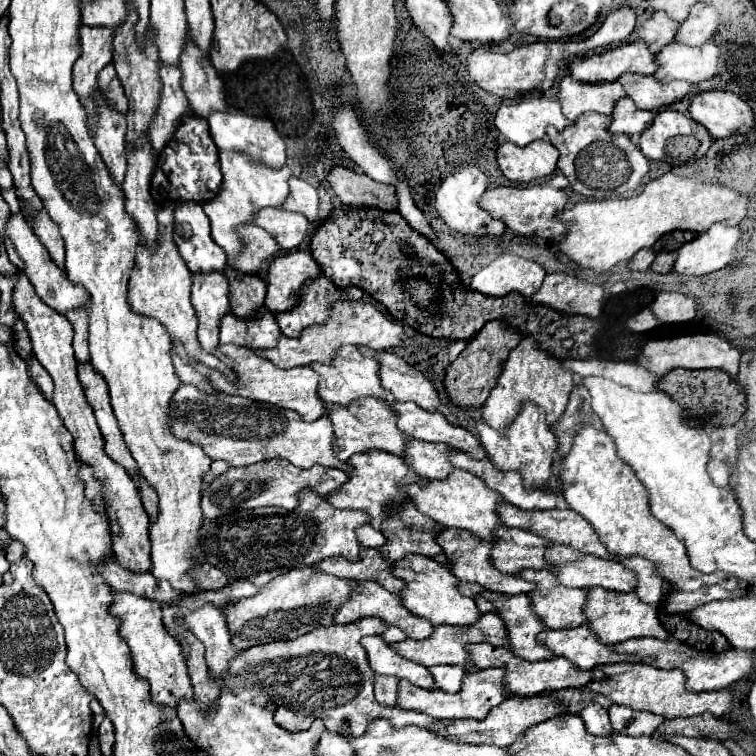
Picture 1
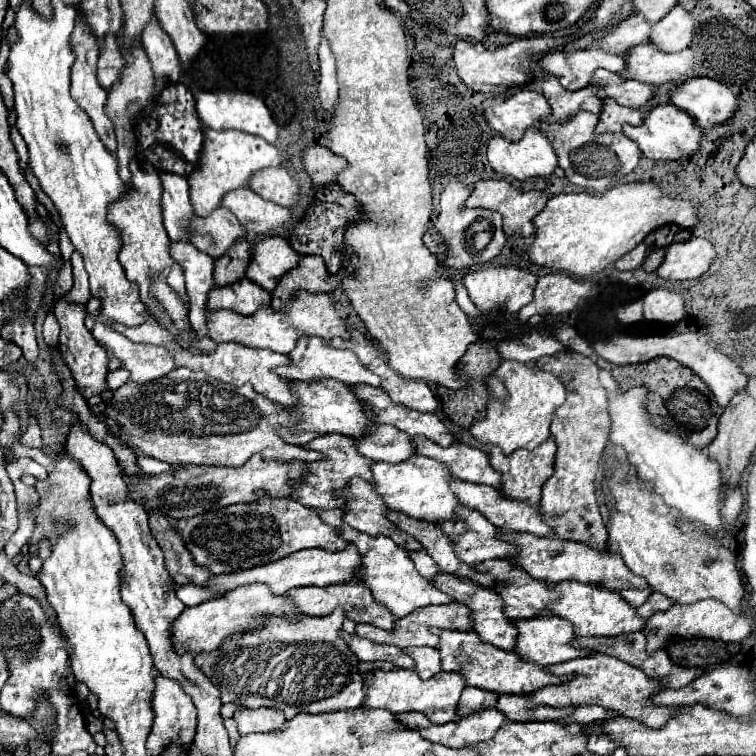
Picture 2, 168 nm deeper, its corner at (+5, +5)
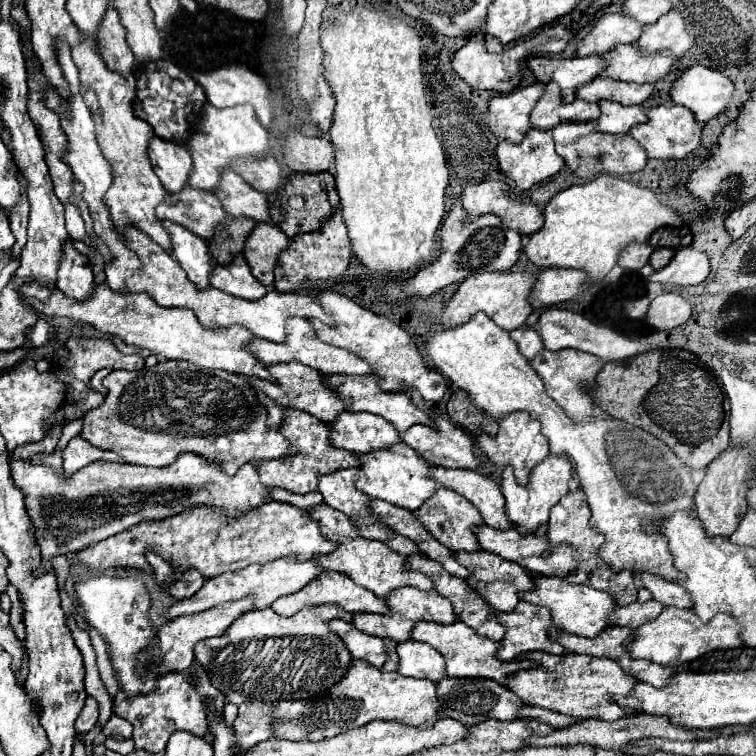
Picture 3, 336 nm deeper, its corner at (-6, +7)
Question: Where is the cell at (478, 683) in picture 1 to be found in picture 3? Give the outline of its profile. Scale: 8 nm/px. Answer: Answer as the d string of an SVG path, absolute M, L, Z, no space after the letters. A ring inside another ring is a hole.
M353 660L343 684L337 684L327 696L313 700L273 702L273 736L283 740L323 740L359 728L371 720L401 720L411 726L431 726L441 712L437 684L431 680L405 678L399 672L381 672L365 660Z

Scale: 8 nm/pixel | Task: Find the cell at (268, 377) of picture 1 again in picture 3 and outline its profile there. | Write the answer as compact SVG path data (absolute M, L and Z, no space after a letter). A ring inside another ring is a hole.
M101 284L101 286L97 286L95 294L85 302L71 300L71 298L63 296L63 292L57 290L43 304L35 304L35 308L39 308L39 314L43 314L43 316L67 316L67 318L87 322L103 334L117 334L127 344L147 348L147 350L151 350L151 354L167 358L167 360L187 360L199 368L225 370L225 372L233 372L233 374L255 376L261 380L277 382L275 378L269 376L269 370L265 368L265 364L249 350L247 342L253 336L247 328L205 330L195 320L195 314L191 310L159 308L153 302L143 302L139 308L139 296L147 296L147 294L135 294L135 292L121 294L121 292L107 288L107 284Z

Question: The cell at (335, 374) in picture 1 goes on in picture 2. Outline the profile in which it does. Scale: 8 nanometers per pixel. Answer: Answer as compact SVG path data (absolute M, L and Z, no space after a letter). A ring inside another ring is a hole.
M300 336L294 350L288 354L288 358L292 358L292 366L284 366L284 370L276 370L276 374L280 374L282 378L288 378L288 380L310 382L310 380L320 380L320 378L334 378L344 384L380 386L380 378L376 374L368 372L366 366L362 366L362 362L356 358L354 352L332 348L322 338L316 338L316 336Z

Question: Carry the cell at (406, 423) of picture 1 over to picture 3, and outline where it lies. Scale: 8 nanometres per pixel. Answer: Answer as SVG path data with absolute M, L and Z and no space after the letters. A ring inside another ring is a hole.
M333 374L333 376L327 376L327 384L331 384L331 388L335 388L341 396L351 396L351 400L353 400L351 410L353 412L369 412L369 414L383 416L387 422L395 424L395 428L399 428L399 432L405 432L413 424L435 426L435 422L431 418L427 418L427 412L423 412L421 408L417 408L411 402L409 396L383 392L379 388L379 376L375 376L375 374L367 374L367 376L341 376L341 374Z

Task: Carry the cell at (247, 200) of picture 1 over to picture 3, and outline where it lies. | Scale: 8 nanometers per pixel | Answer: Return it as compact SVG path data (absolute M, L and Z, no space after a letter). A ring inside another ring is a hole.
M207 104L207 108L203 108L203 118L199 120L199 128L195 130L195 136L191 136L191 144L187 144L187 148L195 160L189 184L193 188L213 192L219 186L223 172L231 168L231 160L235 158L259 160L269 154L271 144L269 144L269 132L259 124L259 120L255 120L255 112L249 104L221 108L221 110Z

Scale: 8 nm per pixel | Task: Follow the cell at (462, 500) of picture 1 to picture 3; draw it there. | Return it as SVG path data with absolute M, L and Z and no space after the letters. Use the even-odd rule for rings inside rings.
M399 444L399 448L389 448L387 452L369 452L369 454L359 456L359 460L363 460L363 468L359 468L357 488L361 492L371 494L377 500L385 500L389 504L401 502L399 504L401 508L415 512L421 508L421 504L427 498L431 498L441 488L441 484L429 476L431 464L425 462L425 458L419 456L407 444ZM403 504L407 504L407 506L403 506ZM415 504L417 504L417 508L415 508Z

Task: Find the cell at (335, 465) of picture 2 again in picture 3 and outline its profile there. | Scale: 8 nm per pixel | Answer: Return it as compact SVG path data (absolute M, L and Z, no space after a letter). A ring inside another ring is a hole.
M295 412L295 416L291 416L291 420L287 420L287 424L283 424L281 434L287 440L291 440L291 456L285 456L279 460L269 460L267 464L259 464L259 476L261 476L263 484L267 484L267 486L285 488L295 494L307 494L307 492L317 490L319 476L361 466L357 454L343 450L343 448L335 448L329 442L327 424L319 424L319 420L315 420L313 416L303 416L301 412Z

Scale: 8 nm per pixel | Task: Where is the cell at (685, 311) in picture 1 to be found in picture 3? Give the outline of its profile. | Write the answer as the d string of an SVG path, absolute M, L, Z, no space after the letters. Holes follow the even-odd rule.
M677 292L659 294L647 312L647 322L655 330L671 330L685 324L691 316L691 304Z

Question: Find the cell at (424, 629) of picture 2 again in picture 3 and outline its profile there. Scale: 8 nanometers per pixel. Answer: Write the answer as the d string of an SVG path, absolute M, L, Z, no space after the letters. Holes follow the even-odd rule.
M399 588L399 592L395 592L395 596L389 596L385 600L391 608L391 616L379 616L379 614L355 614L355 628L359 628L361 632L365 634L371 634L371 636L379 636L379 638L391 638L393 642L401 644L401 642L407 642L407 640L413 640L411 638L411 632L413 632L413 626L421 620L427 620L427 622L437 622L437 624L453 624L453 622L459 622L455 610L453 610L453 604L443 598L441 594L437 592L419 592L415 588Z

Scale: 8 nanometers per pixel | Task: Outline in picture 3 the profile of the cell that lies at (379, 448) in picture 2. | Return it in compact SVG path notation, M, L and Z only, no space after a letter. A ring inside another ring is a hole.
M343 412L331 428L331 444L347 448L355 454L367 454L371 450L387 450L401 444L397 428L381 416L367 412Z

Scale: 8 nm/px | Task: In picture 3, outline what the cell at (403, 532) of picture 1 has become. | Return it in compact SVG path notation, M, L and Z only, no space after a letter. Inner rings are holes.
M347 468L321 476L319 492L325 498L325 504L355 520L355 524L359 524L359 530L365 538L383 540L383 542L395 538L397 532L391 530L385 522L381 522L377 516L373 516L371 496L357 490L355 478L357 478L357 468Z

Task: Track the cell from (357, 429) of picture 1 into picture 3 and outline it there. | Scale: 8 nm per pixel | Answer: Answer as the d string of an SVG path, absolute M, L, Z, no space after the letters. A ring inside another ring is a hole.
M275 364L275 366L269 366L269 372L271 376L275 376L275 380L279 380L279 384L271 384L269 380L255 380L255 378L249 378L253 384L255 384L255 392L259 392L259 400L263 400L267 412L269 412L269 418L267 418L267 424L271 424L271 428L279 430L281 424L283 424L283 416L287 410L303 410L311 416L315 416L317 420L325 422L325 424L331 424L337 420L339 414L347 412L349 406L351 406L351 398L343 398L339 396L333 388L329 388L325 384L325 378L321 372L317 372L315 368L307 368L303 364Z

